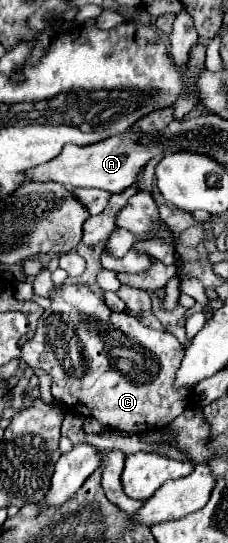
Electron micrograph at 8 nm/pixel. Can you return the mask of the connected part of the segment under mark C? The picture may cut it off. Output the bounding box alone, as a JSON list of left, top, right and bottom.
[21,283,189,434]

